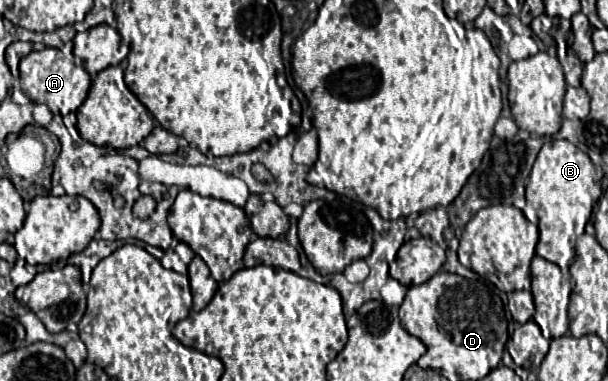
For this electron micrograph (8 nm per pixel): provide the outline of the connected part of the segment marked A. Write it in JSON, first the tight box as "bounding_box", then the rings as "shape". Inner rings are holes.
{"bounding_box":[20,41,90,115],"shape":[[[73,41],[61,48],[46,47],[42,51],[32,51],[20,61],[20,87],[26,97],[34,103],[44,103],[54,115],[74,113],[86,99],[90,89],[90,75],[84,67],[76,65],[73,55]]]}

